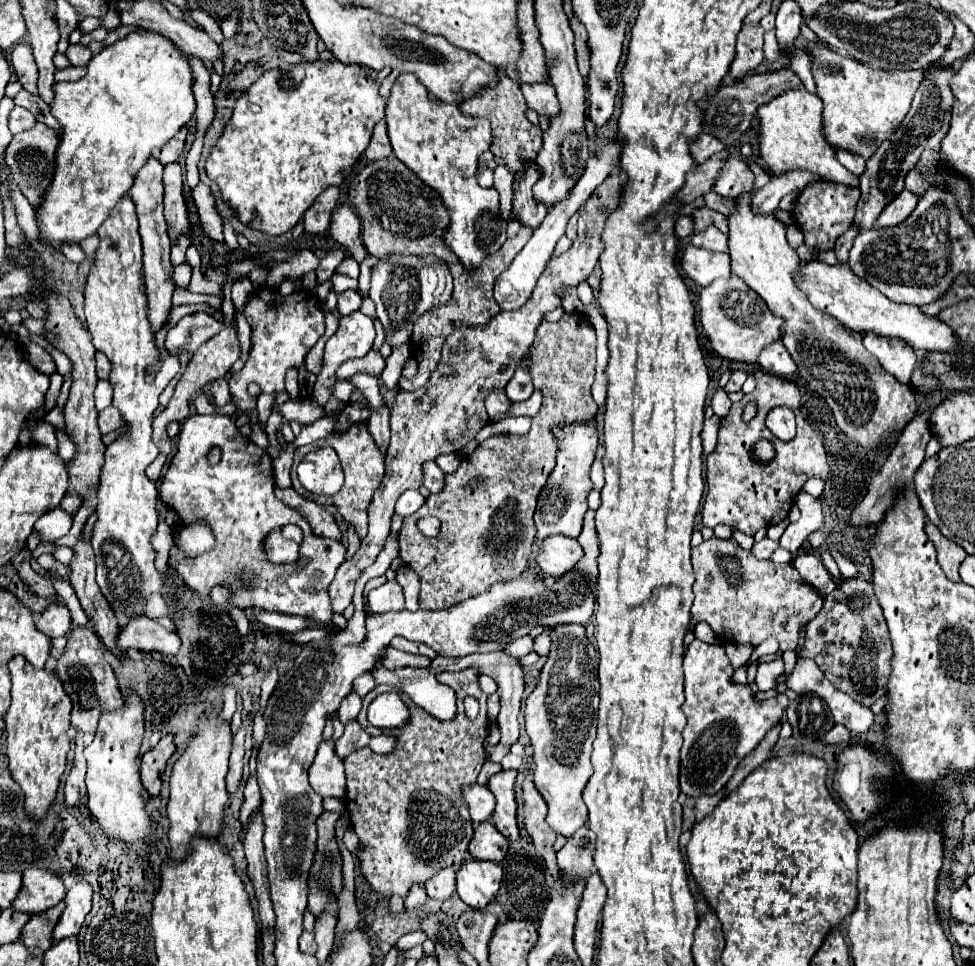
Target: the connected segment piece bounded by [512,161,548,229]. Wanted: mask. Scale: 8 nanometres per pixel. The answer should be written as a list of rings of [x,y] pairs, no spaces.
[[[526,161],[526,169],[524,169],[520,181],[512,183],[512,189],[514,189],[512,203],[514,203],[514,209],[518,211],[518,219],[520,219],[520,223],[524,223],[526,227],[532,227],[532,229],[536,229],[548,213],[548,207],[540,205],[540,201],[536,201],[536,197],[532,193],[532,185],[538,179],[540,179],[540,169],[536,169],[534,161]]]

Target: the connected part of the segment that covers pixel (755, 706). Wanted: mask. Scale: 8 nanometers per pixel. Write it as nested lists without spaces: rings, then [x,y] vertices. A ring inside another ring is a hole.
[[[692,641],[684,653],[684,689],[686,689],[686,717],[688,723],[682,731],[684,745],[680,751],[680,791],[686,797],[702,797],[716,795],[728,779],[734,775],[738,763],[756,749],[756,745],[764,739],[764,735],[784,717],[784,709],[788,707],[788,697],[780,693],[778,697],[756,701],[750,697],[748,685],[738,685],[732,681],[734,669],[720,645],[708,645],[702,641]]]

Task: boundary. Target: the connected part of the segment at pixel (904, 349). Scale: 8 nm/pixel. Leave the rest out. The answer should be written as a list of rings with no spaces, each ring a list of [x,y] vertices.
[[[866,333],[863,345],[878,357],[880,365],[892,373],[898,381],[910,383],[910,375],[916,367],[916,353],[912,347],[904,345],[904,341],[892,341],[888,337],[876,337],[874,333]]]

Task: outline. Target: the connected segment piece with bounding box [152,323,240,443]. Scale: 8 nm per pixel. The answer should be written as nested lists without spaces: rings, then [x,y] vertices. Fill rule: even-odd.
[[[226,323],[226,325],[224,325],[224,327],[222,327],[212,339],[208,339],[206,343],[202,343],[200,349],[194,353],[194,357],[190,359],[186,371],[182,373],[182,377],[180,377],[180,381],[178,381],[178,385],[176,385],[176,391],[174,391],[174,395],[172,395],[168,407],[166,407],[166,409],[164,409],[158,417],[153,420],[153,441],[158,443],[160,439],[168,439],[168,435],[166,435],[166,431],[164,431],[164,429],[166,429],[166,423],[172,421],[184,421],[186,417],[189,416],[190,397],[192,397],[192,393],[198,391],[200,387],[208,385],[210,381],[224,377],[226,371],[238,361],[238,357],[240,357],[240,341],[238,341],[236,325]]]

